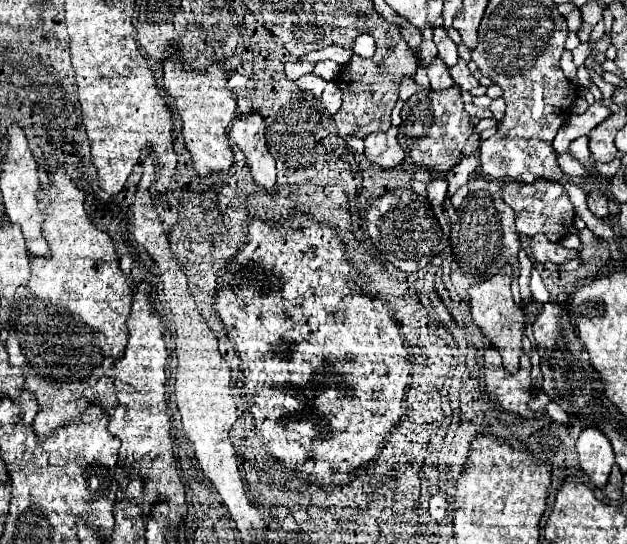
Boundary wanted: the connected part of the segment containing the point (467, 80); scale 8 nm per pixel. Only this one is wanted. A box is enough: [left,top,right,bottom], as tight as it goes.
[450,59,480,91]

